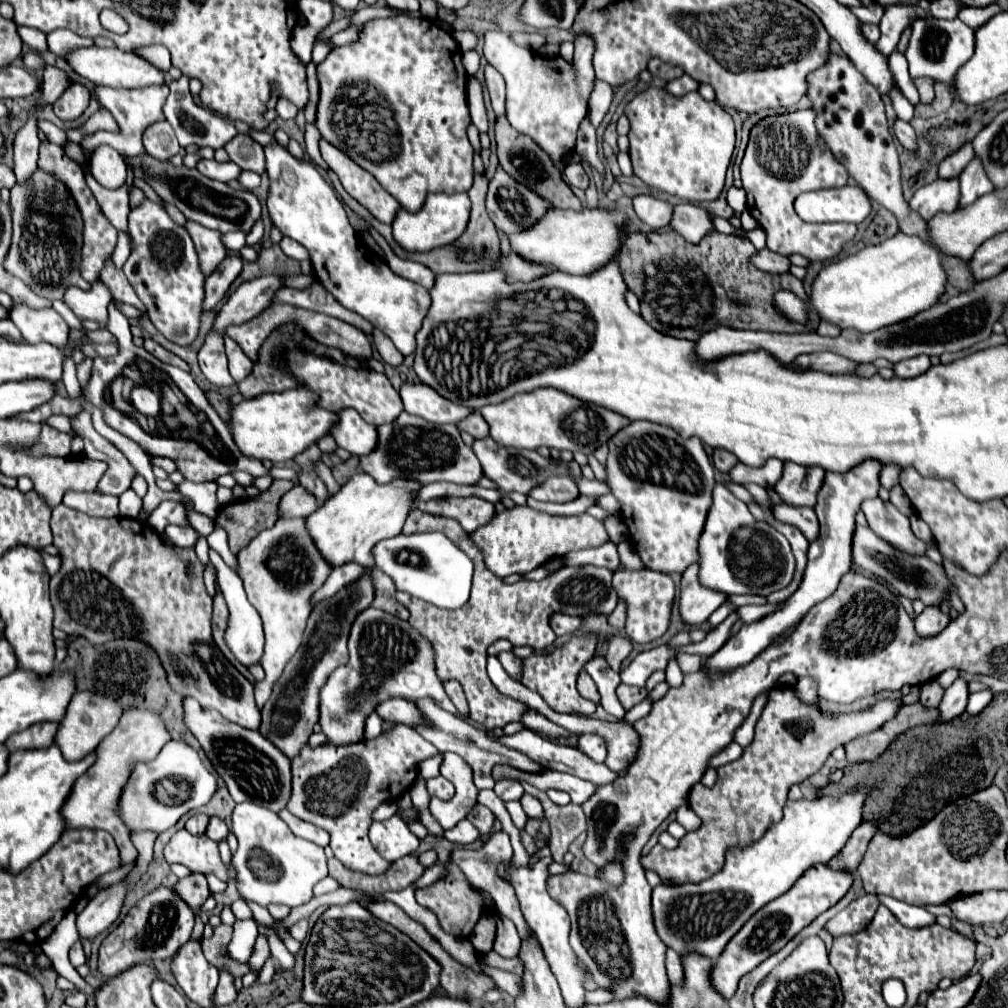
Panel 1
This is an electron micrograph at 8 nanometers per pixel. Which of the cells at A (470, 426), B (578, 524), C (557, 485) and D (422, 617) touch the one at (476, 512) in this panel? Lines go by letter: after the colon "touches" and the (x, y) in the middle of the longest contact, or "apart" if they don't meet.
A: apart
B: touches (484, 525)
C: apart
D: touches (445, 515)

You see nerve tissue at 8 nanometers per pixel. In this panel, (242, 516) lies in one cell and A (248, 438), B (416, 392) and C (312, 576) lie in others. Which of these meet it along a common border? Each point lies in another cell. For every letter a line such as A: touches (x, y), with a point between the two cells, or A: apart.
A: apart
B: apart
C: touches (256, 535)

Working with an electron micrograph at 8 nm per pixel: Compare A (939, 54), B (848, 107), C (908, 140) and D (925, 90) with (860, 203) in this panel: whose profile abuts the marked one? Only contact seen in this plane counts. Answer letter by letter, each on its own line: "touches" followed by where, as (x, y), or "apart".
A: apart
B: touches (864, 192)
C: apart
D: apart

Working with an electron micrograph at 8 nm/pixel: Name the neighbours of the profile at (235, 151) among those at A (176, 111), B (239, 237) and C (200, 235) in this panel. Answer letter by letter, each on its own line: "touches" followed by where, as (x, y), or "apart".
A: touches (230, 140)
B: apart
C: apart

